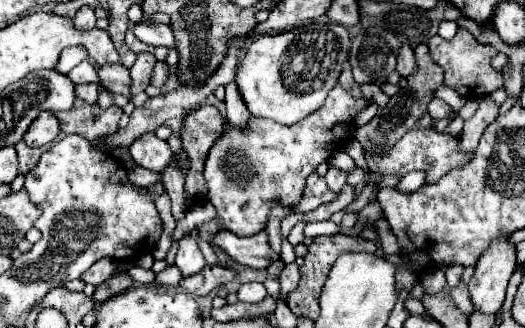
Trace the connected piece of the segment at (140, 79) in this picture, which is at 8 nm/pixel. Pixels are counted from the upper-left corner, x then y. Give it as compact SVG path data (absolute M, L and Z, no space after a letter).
M138 54L138 60L136 64L130 68L130 78L132 78L132 84L130 84L130 98L136 96L138 92L144 92L146 86L150 84L150 72L152 72L152 64L154 64L154 56L152 54Z

